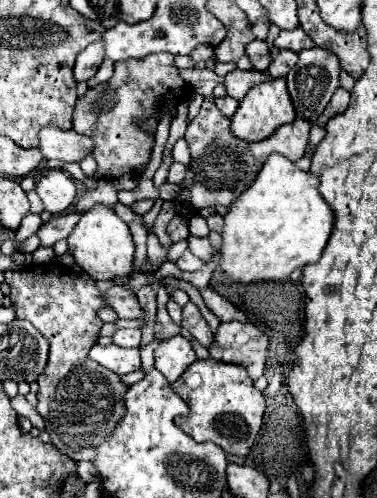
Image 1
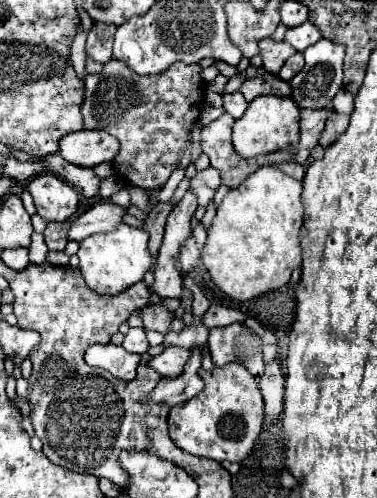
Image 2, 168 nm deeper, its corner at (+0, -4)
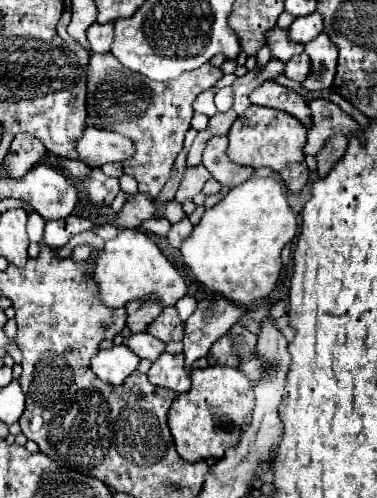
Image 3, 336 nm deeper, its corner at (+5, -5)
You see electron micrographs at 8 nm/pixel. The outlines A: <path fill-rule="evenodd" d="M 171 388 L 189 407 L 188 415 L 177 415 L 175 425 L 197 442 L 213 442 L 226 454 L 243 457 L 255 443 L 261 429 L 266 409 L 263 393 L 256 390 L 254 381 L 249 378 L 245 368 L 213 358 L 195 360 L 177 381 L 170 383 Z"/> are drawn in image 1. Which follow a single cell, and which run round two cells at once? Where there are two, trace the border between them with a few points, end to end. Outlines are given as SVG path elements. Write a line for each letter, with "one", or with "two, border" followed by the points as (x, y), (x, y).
A: one

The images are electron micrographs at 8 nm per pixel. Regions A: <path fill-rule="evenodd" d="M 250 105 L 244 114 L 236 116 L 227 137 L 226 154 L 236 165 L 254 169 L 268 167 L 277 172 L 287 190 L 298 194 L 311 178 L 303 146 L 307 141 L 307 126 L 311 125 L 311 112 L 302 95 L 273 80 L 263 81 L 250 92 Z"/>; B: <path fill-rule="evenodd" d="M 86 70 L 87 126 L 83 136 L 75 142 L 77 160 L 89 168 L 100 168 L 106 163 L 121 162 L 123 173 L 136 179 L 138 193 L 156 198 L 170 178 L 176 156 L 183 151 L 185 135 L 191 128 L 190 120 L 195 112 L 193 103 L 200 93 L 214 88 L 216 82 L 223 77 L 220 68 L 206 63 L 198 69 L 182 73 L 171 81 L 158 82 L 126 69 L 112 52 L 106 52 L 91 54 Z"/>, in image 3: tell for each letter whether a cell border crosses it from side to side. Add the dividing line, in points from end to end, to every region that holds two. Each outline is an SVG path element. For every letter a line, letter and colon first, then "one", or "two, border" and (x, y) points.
A: two, border (251, 104), (272, 106), (289, 112), (306, 126)
B: two, border (87, 126), (91, 125), (117, 132), (131, 141), (134, 151), (121, 162)

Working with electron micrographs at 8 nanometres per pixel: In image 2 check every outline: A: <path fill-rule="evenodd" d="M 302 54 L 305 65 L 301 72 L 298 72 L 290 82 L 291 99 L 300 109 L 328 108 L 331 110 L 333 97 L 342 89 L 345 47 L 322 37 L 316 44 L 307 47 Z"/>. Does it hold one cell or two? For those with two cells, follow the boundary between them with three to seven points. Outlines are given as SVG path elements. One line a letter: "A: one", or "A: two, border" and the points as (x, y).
A: one

